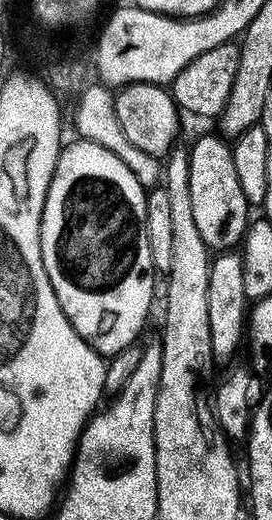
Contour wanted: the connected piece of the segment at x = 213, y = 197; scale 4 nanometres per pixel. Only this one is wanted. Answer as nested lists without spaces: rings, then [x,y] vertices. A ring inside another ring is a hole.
[[[224,137],[201,138],[191,146],[189,155],[189,175],[191,176],[191,204],[195,207],[195,224],[199,227],[199,236],[209,245],[213,252],[233,252],[244,243],[245,236],[251,225],[251,205],[244,195],[243,187],[239,182],[239,175],[233,163],[233,151],[230,143]]]

